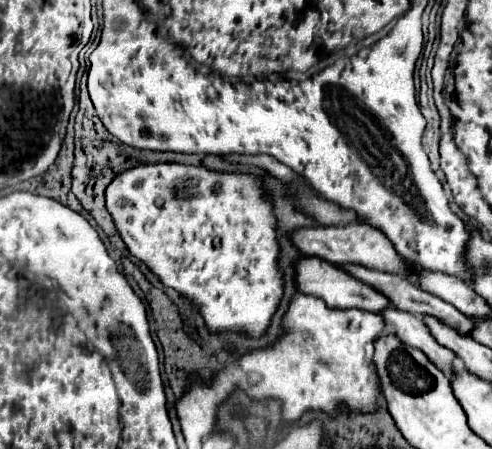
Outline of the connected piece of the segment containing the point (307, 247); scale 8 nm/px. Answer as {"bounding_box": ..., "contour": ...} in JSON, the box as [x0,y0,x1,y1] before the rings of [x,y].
{"bounding_box":[291,224,407,272],"contour":[[[349,224],[349,226],[315,226],[315,228],[299,228],[291,234],[293,246],[305,256],[323,258],[335,266],[341,264],[361,264],[367,268],[375,268],[381,272],[407,272],[407,262],[395,252],[389,238],[371,228],[367,224]]]}

